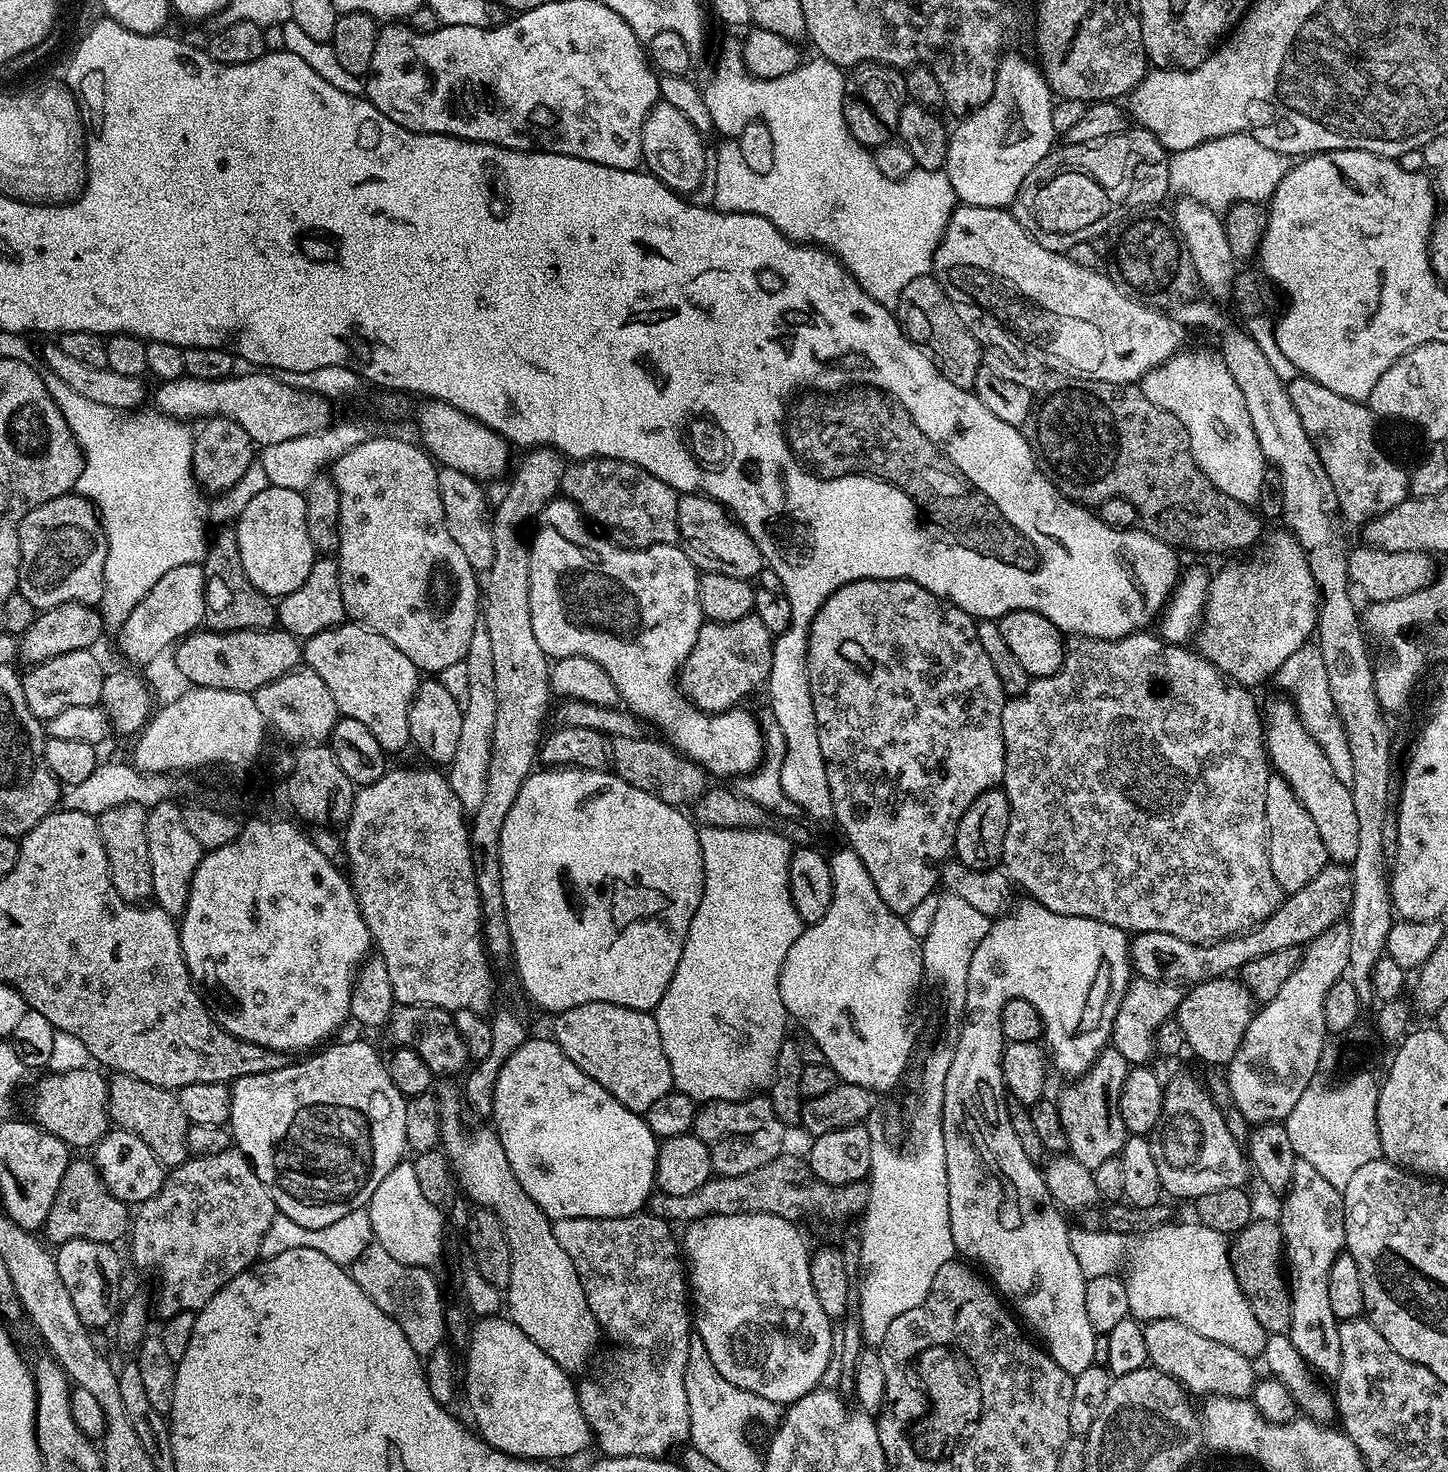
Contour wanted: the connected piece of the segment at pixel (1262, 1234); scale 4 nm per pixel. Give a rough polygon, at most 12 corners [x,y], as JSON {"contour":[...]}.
{"contour":[[1275,1219],[1230,1240],[1234,1278],[1269,1334],[1290,1330],[1292,1294]]}

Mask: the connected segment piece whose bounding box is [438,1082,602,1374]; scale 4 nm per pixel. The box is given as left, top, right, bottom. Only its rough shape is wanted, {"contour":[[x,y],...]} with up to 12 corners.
{"contour":[[438,1089],[440,1141],[510,1242],[507,1315],[569,1374],[602,1340],[552,1221],[491,1127]]}

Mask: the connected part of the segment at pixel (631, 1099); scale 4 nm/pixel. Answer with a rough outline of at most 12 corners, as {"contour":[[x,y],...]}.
{"contour":[[586,1002],[551,1039],[622,1106],[673,1091],[652,1012]]}

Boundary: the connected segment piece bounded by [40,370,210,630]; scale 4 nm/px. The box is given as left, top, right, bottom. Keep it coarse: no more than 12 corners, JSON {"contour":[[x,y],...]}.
{"contour":[[41,371],[84,454],[116,630],[208,554],[194,432]]}

